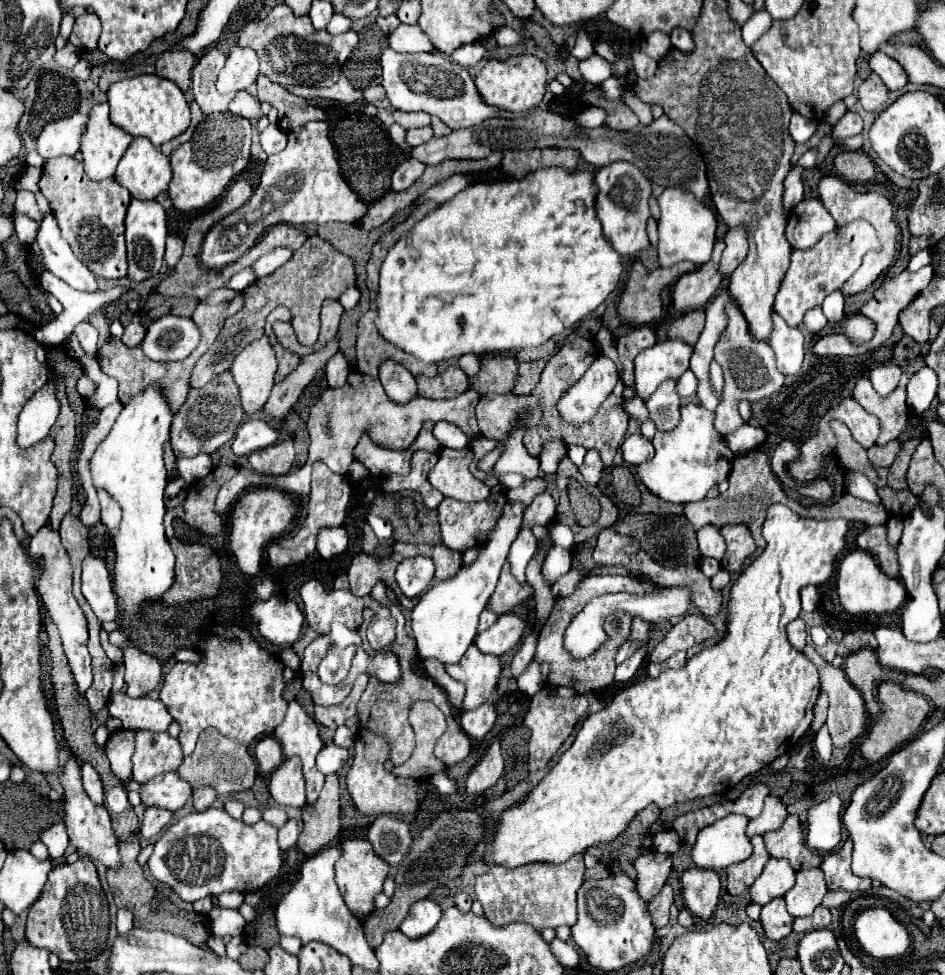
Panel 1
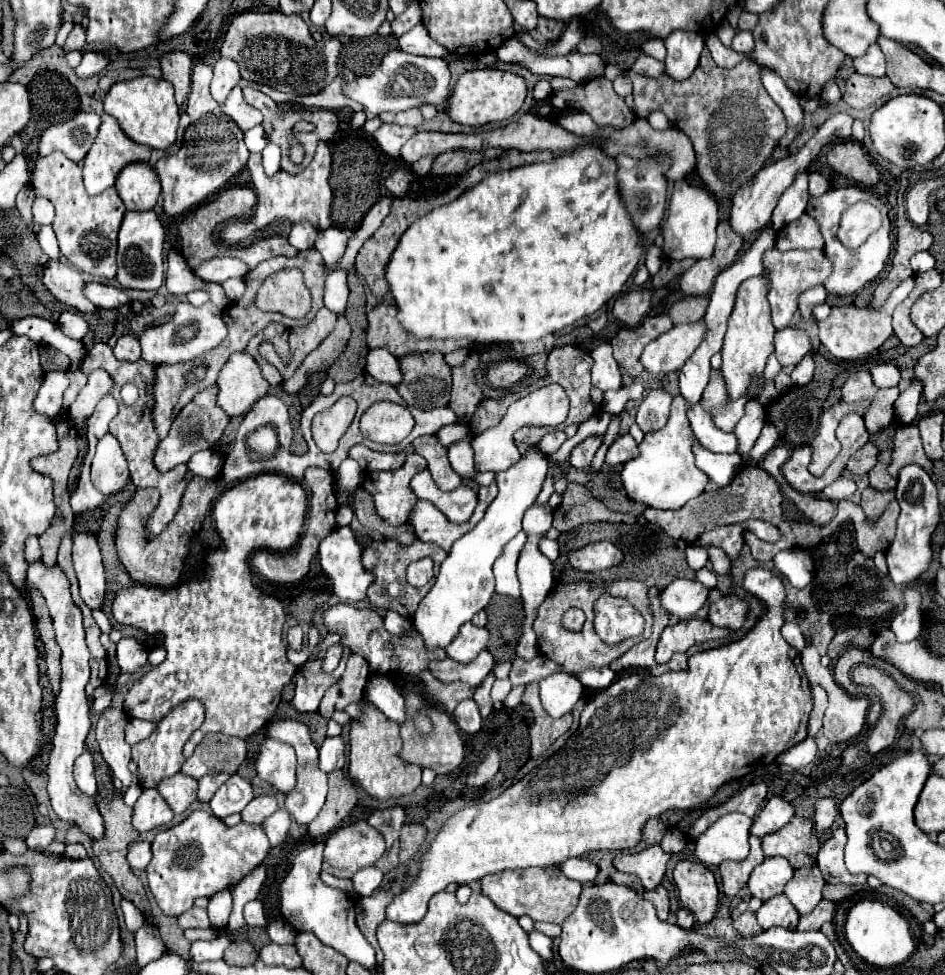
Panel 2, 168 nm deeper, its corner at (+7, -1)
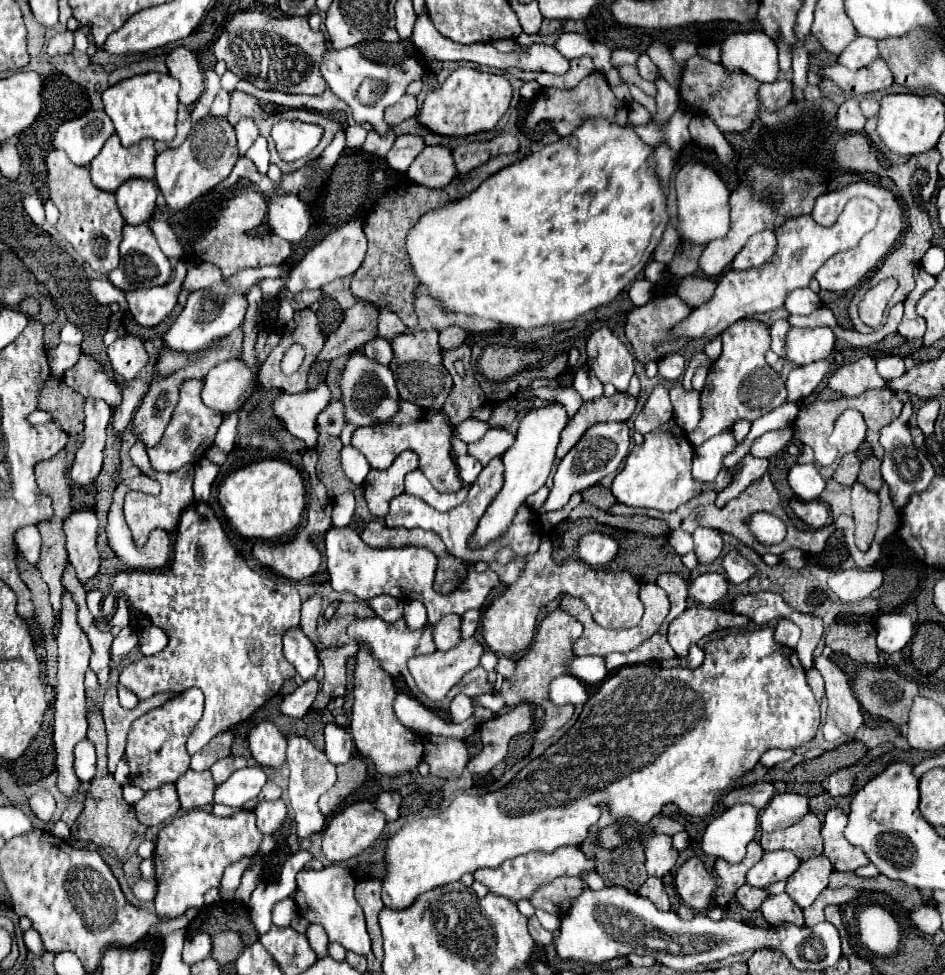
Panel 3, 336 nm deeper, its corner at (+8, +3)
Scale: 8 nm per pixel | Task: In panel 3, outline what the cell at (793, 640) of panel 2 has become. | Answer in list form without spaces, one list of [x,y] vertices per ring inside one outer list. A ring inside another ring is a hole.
[[[780,619],[776,629],[774,629],[774,639],[780,643],[780,645],[786,645],[786,647],[796,647],[798,639],[800,639],[800,629],[788,621],[788,619]]]

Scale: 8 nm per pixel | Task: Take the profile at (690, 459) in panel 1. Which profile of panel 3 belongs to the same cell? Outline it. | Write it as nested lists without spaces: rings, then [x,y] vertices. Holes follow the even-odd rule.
[[[668,421],[660,429],[644,435],[644,443],[636,445],[622,471],[612,481],[612,495],[618,503],[628,507],[648,507],[658,511],[676,511],[682,503],[690,501],[702,491],[700,481],[692,481],[692,445],[682,435],[676,421]]]

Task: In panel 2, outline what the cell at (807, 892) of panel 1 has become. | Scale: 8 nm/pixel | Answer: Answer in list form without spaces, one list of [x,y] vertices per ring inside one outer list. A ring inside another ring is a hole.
[[[807,865],[807,867],[795,869],[793,879],[785,885],[785,895],[799,911],[799,915],[805,915],[805,913],[811,913],[815,905],[821,901],[823,885],[825,885],[825,879],[821,877],[821,871],[817,869],[817,865]]]

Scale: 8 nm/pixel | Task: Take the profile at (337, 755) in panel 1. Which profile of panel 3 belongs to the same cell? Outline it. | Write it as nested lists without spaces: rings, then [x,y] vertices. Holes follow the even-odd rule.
[[[328,723],[324,727],[324,737],[326,737],[324,753],[334,765],[346,763],[354,755],[354,739],[344,727],[336,723]]]

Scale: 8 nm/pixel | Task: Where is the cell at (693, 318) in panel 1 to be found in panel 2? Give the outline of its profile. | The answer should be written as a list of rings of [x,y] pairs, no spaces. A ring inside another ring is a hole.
[[[701,295],[701,297],[683,297],[681,301],[677,301],[669,309],[669,317],[671,317],[673,325],[697,323],[705,315],[705,305],[707,303],[709,301],[705,301],[705,295]]]

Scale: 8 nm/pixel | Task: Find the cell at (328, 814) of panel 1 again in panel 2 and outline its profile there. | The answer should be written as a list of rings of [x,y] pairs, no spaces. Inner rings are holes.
[[[337,769],[329,773],[329,793],[321,813],[307,825],[309,837],[323,837],[329,835],[339,827],[339,823],[349,815],[355,807],[357,791],[353,783],[347,779],[347,773]]]

